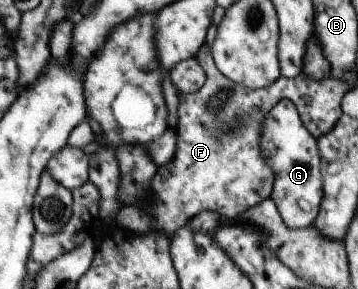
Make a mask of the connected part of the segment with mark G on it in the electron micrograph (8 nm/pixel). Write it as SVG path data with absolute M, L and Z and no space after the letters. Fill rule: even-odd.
M281 99L266 112L260 127L257 144L273 175L269 198L289 228L308 227L316 217L323 194L321 159L315 137L304 127L294 104L286 99Z

